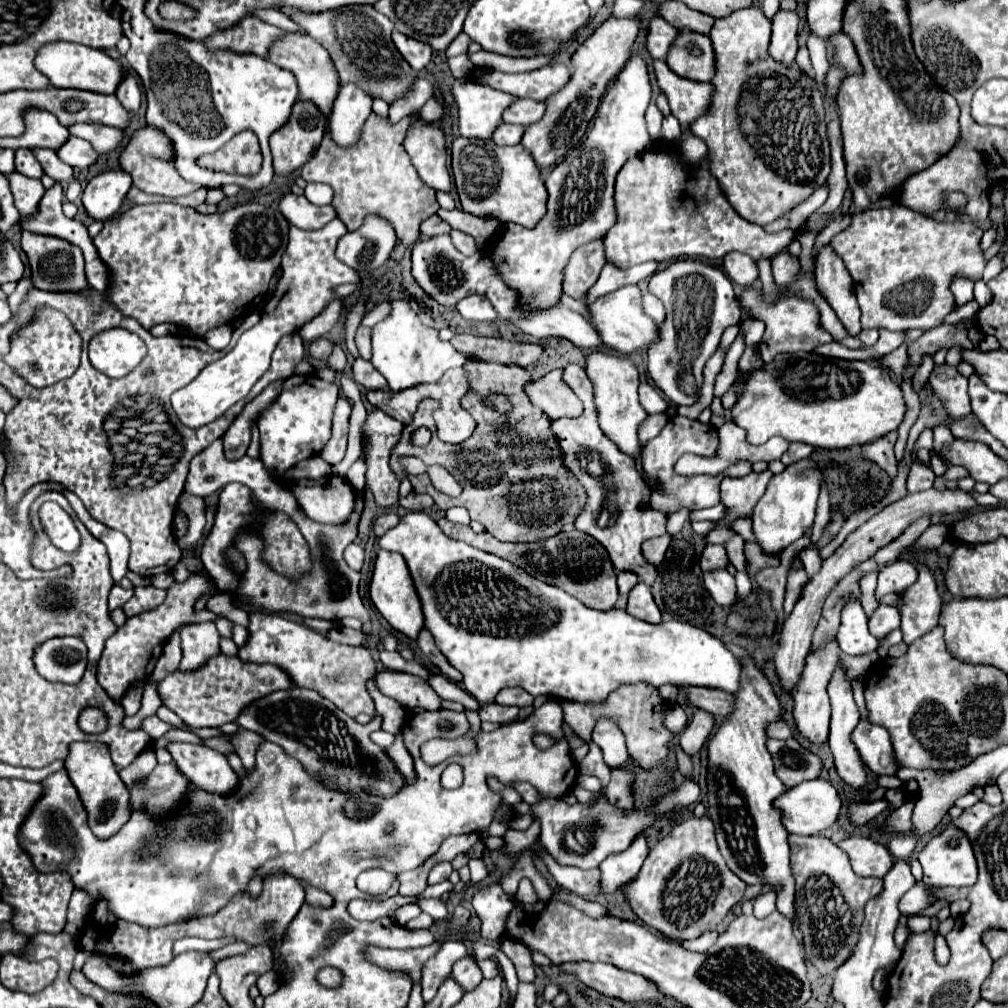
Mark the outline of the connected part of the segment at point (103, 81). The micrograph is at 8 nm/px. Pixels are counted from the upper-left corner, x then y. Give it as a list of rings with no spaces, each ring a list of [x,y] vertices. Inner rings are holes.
[[[64,41],[42,47],[36,57],[36,67],[50,79],[54,87],[72,87],[72,89],[90,87],[90,91],[106,93],[106,95],[116,93],[118,85],[128,75],[128,67],[122,61],[108,57],[104,51],[84,47],[78,43],[64,43]]]

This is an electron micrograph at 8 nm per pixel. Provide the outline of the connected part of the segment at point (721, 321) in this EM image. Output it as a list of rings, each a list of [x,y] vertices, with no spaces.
[[[682,259],[654,273],[648,291],[666,307],[666,319],[658,325],[658,341],[648,349],[648,373],[674,405],[694,405],[700,397],[706,361],[718,349],[724,329],[738,325],[742,319],[732,283],[718,267]]]

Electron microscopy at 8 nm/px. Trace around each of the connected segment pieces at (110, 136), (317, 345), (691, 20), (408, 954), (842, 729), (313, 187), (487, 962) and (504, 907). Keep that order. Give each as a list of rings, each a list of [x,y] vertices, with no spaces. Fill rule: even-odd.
[[[76,123],[76,125],[70,125],[68,131],[74,137],[90,141],[98,153],[110,153],[118,149],[124,141],[122,129],[114,129],[114,127],[98,125],[98,123]]]
[[[316,339],[310,343],[310,349],[308,349],[308,355],[314,357],[314,359],[328,359],[332,353],[332,341],[328,339]]]
[[[666,1],[660,5],[660,15],[674,27],[678,29],[690,29],[702,35],[708,35],[712,25],[714,25],[714,17],[694,11],[688,5],[684,5],[682,1]]]
[[[442,941],[432,943],[430,947],[422,949],[410,949],[410,951],[400,951],[400,949],[384,949],[375,946],[369,946],[365,950],[366,958],[370,963],[376,963],[388,971],[396,973],[406,973],[412,983],[420,983],[422,977],[422,965],[438,953]]]
[[[838,669],[828,685],[828,695],[830,695],[830,703],[832,703],[832,721],[830,721],[830,751],[832,751],[832,757],[834,757],[834,763],[836,763],[836,771],[840,775],[840,779],[844,783],[848,783],[850,787],[854,787],[856,791],[864,789],[866,785],[866,767],[864,767],[864,761],[860,759],[858,755],[858,749],[852,745],[852,731],[856,729],[858,721],[860,721],[860,713],[858,713],[858,707],[854,703],[854,697],[852,697],[852,685],[846,681],[846,675],[842,677],[844,673]]]
[[[308,183],[306,185],[306,199],[314,205],[328,205],[332,199],[332,189],[324,183]]]
[[[482,959],[482,961],[476,961],[478,963],[478,967],[480,967],[480,971],[482,971],[482,975],[484,975],[484,979],[492,979],[492,977],[496,977],[498,973],[500,973],[500,967],[498,967],[498,963],[496,963],[496,959]]]
[[[492,883],[474,893],[472,907],[481,921],[481,935],[489,940],[499,940],[505,933],[507,916],[514,909],[514,897],[506,895],[498,883]]]

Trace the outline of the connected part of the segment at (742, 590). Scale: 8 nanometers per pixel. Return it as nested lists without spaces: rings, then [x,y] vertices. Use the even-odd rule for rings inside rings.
[[[737,571],[735,574],[735,583],[737,588],[737,596],[745,599],[751,591],[751,582],[746,572]]]

